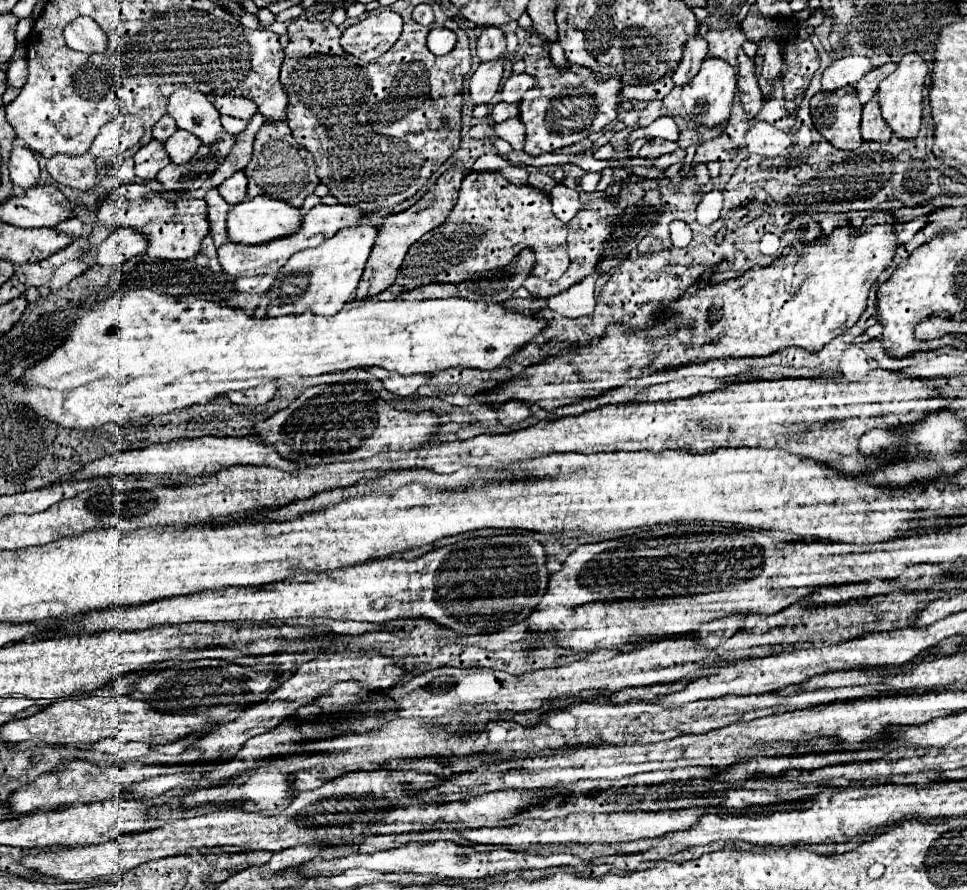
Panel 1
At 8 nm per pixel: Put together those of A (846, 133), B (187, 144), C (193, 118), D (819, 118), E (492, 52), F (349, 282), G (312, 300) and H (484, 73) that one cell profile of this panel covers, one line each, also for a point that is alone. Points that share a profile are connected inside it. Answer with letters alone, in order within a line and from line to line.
A D
B
C
E
F G
H

